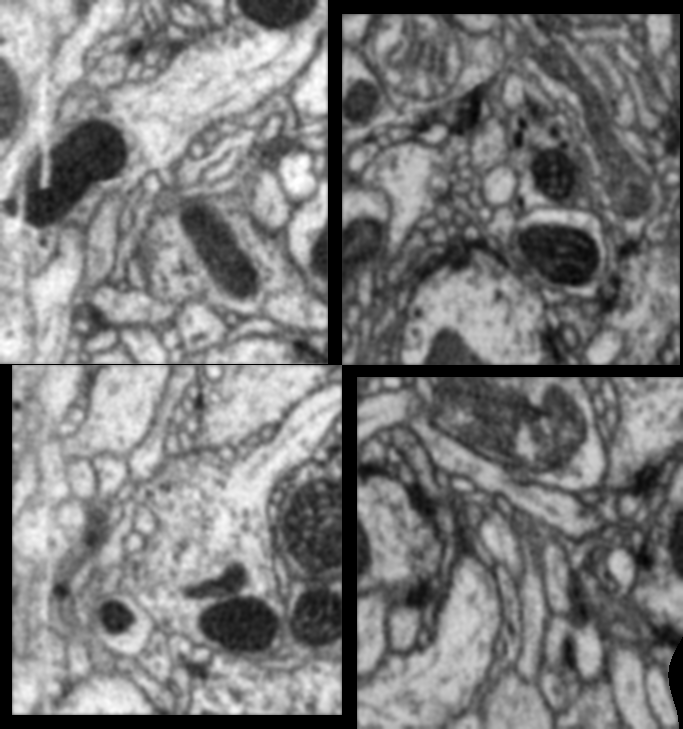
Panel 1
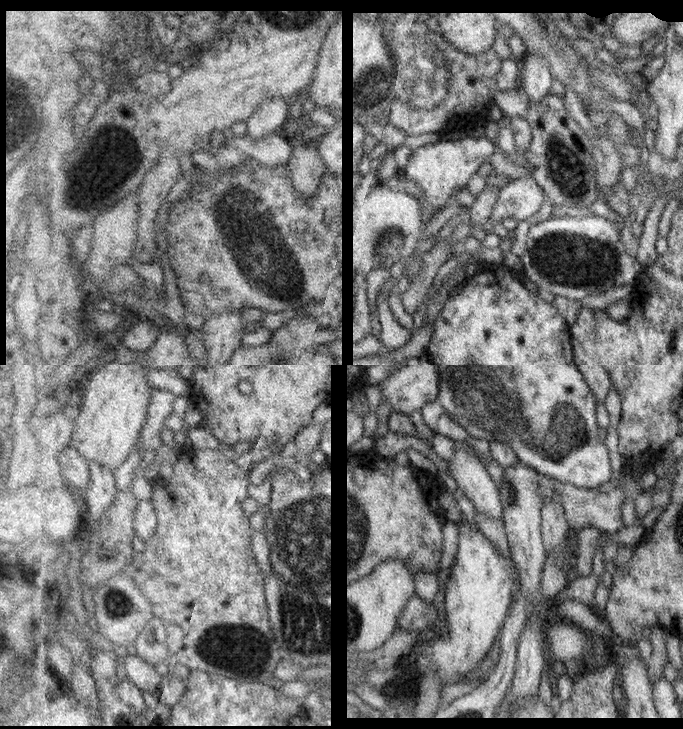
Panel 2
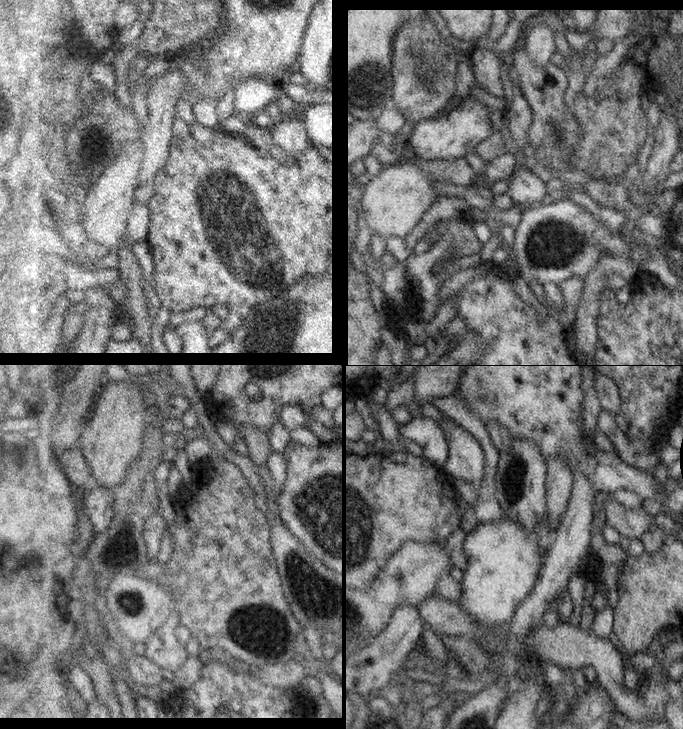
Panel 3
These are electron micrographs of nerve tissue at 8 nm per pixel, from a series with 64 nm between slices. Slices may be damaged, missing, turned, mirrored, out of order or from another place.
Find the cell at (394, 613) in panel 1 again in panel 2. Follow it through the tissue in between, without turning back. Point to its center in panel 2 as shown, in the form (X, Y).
(418, 615)

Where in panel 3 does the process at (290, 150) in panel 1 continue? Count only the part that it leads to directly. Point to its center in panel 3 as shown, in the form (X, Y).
(324, 124)

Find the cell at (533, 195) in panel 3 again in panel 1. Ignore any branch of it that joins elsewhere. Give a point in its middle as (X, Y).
(498, 184)

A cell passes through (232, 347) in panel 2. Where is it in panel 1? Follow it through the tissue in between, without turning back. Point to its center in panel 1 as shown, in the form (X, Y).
(200, 328)

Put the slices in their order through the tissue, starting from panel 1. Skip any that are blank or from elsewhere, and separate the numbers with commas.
1, 2, 3

